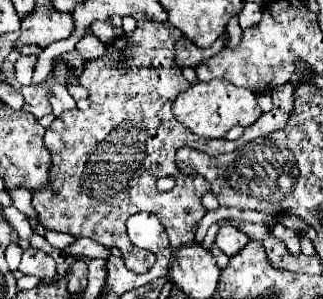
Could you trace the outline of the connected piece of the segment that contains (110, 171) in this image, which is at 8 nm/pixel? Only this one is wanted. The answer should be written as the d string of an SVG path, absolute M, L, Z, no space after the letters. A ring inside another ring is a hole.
M141 20L137 22L137 28L131 34L125 34L111 44L107 44L107 56L85 62L85 68L79 76L79 84L89 92L91 106L85 112L69 112L61 114L53 120L53 124L45 132L45 146L51 152L51 184L43 190L33 192L33 206L39 214L39 222L57 232L69 232L73 236L87 236L91 240L97 240L105 248L121 248L125 266L133 272L147 272L155 263L155 255L146 249L141 249L129 242L125 220L137 212L151 212L155 214L163 228L167 230L171 246L179 248L185 244L191 244L195 238L197 222L205 216L205 206L201 204L201 198L205 192L211 192L209 182L201 176L183 176L175 166L175 150L181 146L199 146L201 152L209 156L233 152L241 144L255 140L257 136L267 136L287 124L287 118L293 110L293 84L287 82L275 90L271 90L273 96L273 110L263 114L251 128L245 130L245 134L229 142L225 138L221 140L199 140L193 136L185 126L181 126L171 106L179 92L185 92L189 88L189 82L183 78L181 70L175 66L175 42L181 38L181 30L171 26L169 22L149 22ZM163 176L173 176L177 180L175 188L169 192L159 192L155 188L155 182Z

